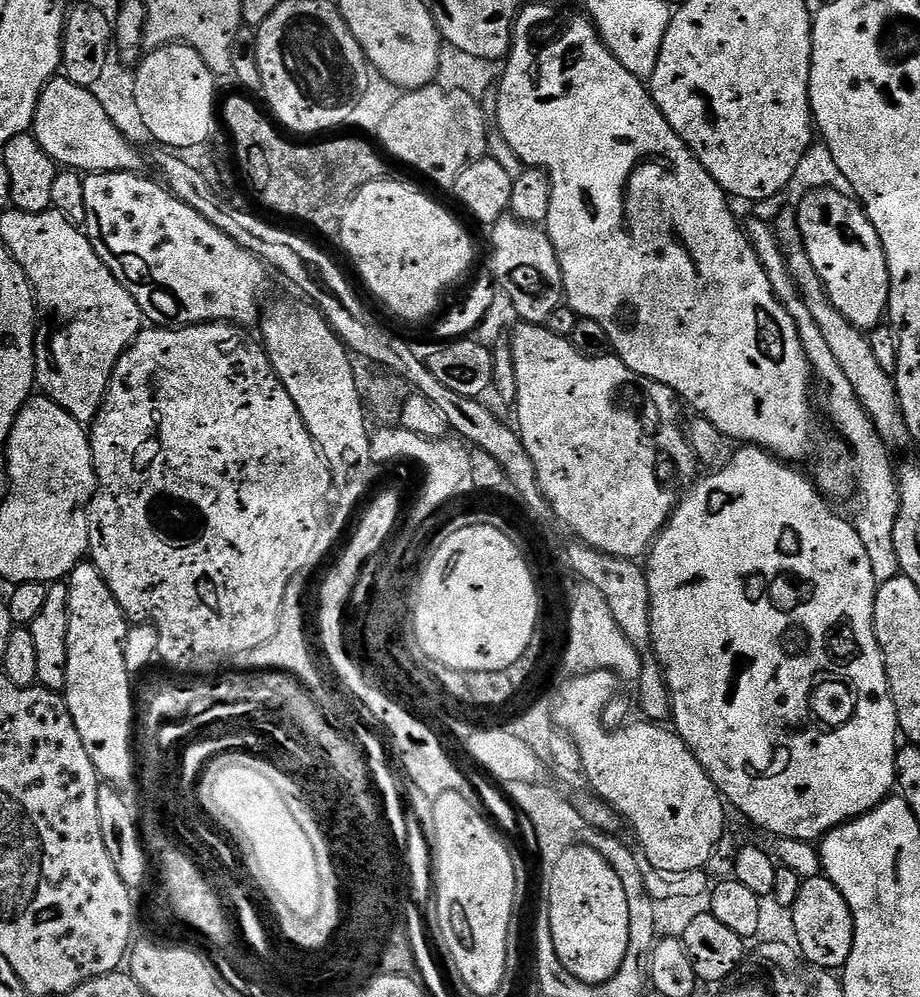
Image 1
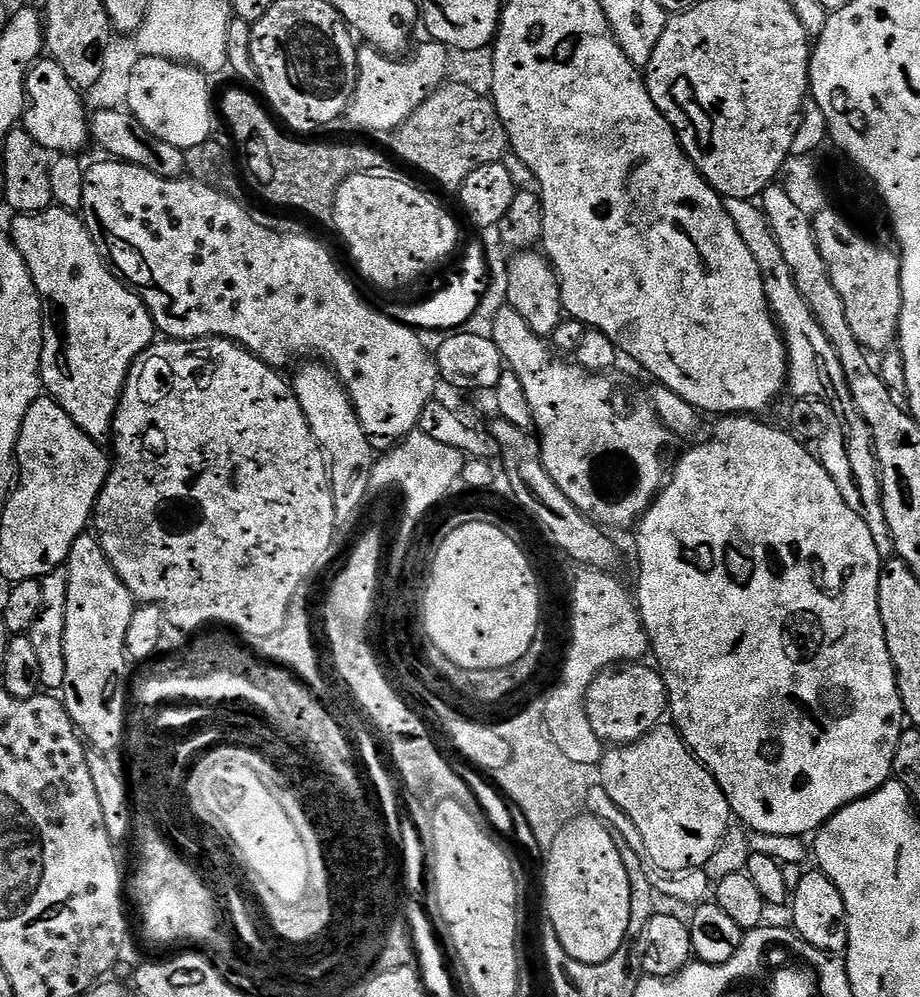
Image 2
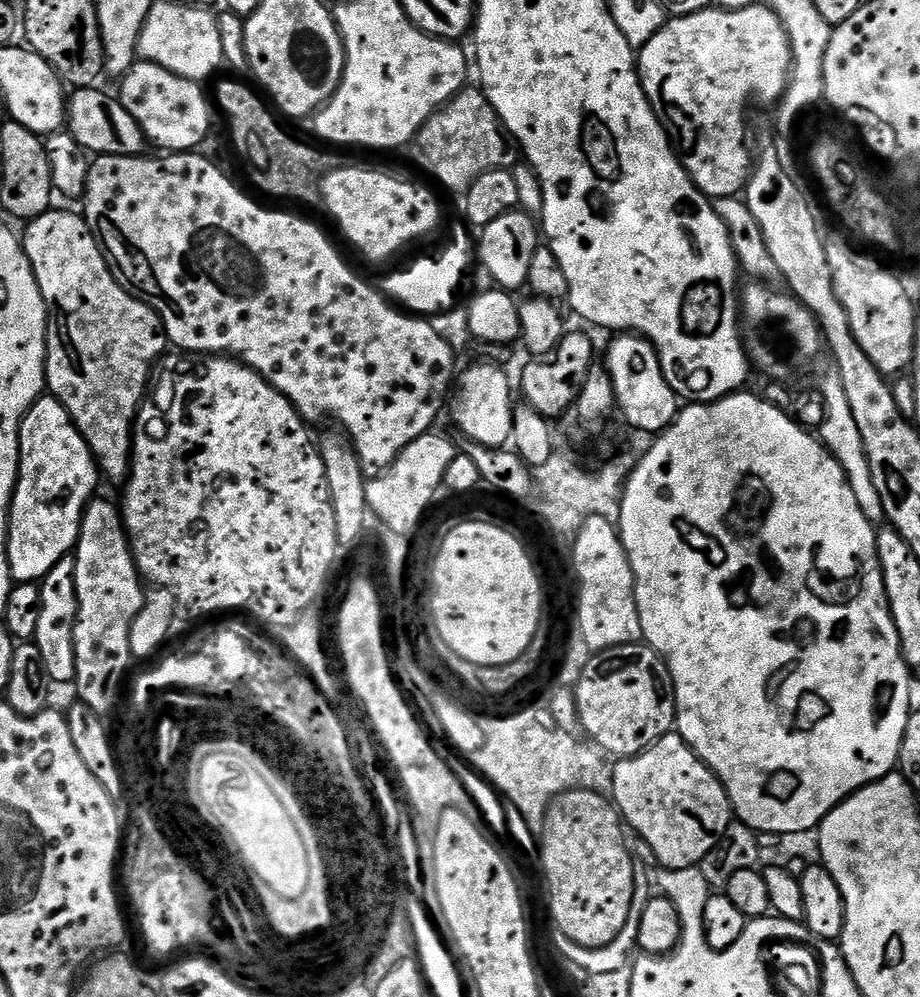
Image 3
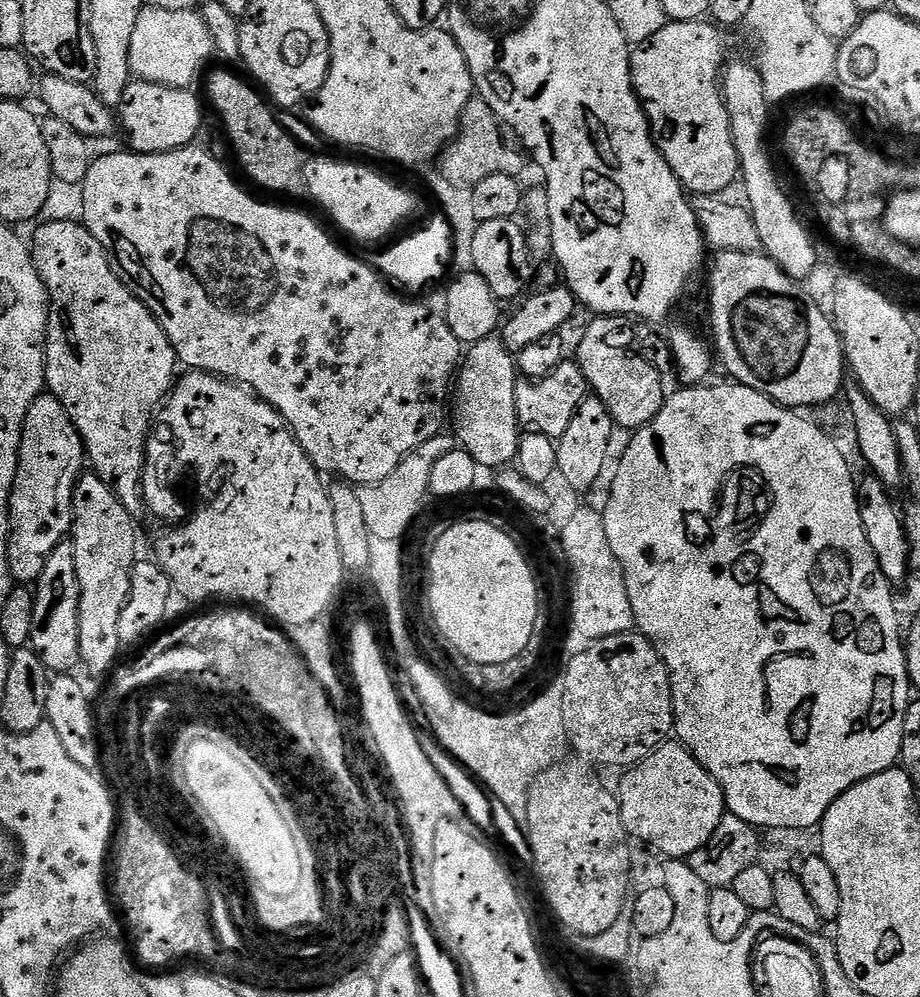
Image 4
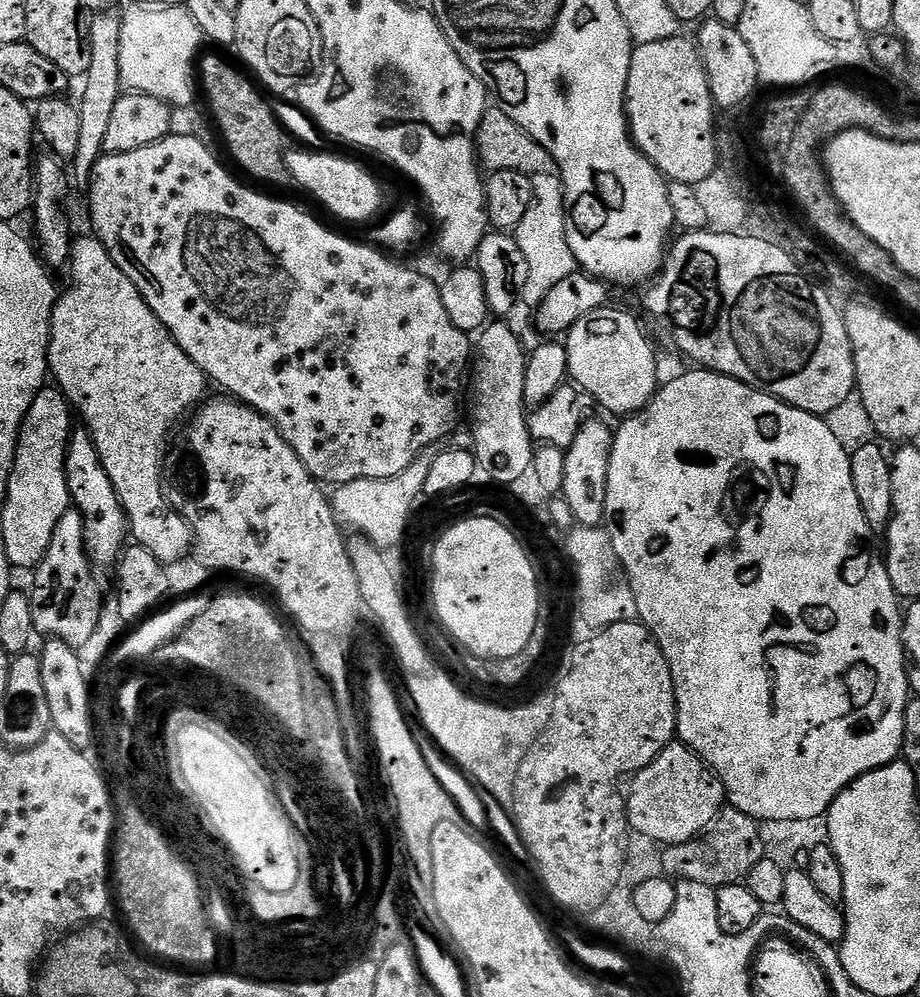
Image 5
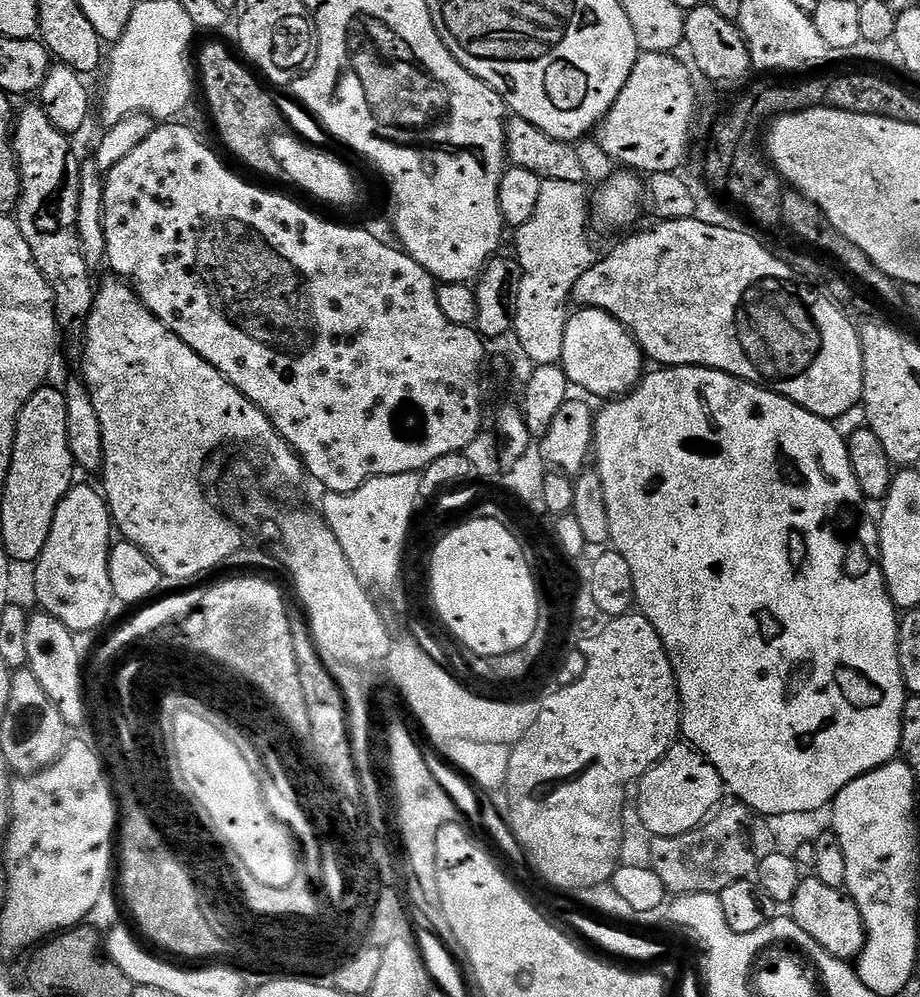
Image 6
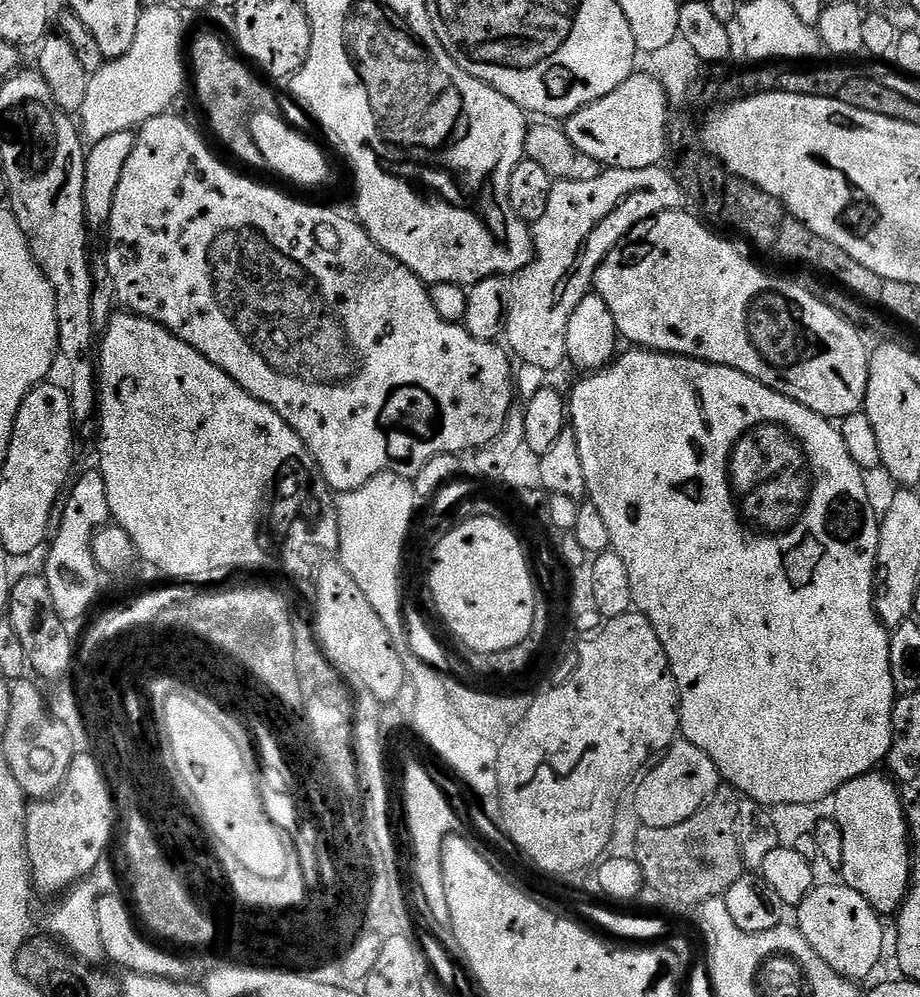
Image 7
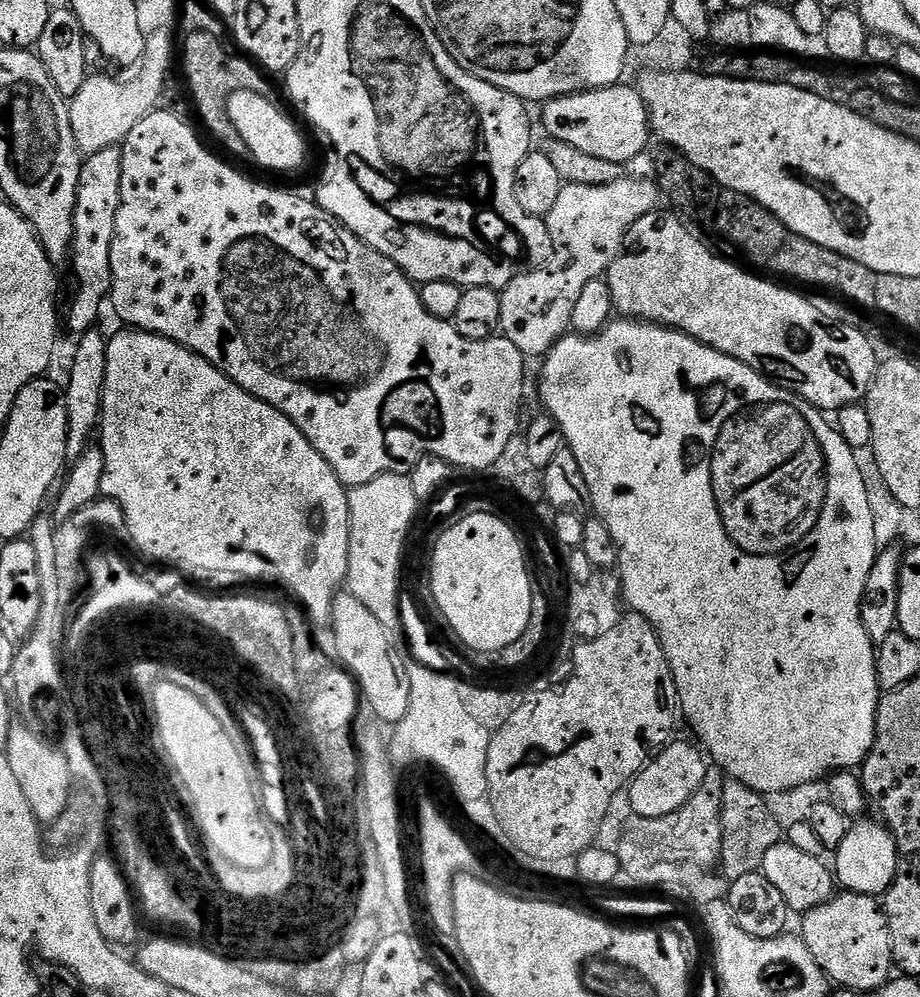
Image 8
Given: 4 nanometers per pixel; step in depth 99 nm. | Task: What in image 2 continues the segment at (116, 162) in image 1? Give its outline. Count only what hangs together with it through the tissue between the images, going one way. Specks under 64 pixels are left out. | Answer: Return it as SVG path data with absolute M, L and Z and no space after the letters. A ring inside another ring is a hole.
M41 58L28 72L26 107L22 117L26 129L50 154L80 154L90 144L90 112L81 89L74 87L70 78L51 58Z

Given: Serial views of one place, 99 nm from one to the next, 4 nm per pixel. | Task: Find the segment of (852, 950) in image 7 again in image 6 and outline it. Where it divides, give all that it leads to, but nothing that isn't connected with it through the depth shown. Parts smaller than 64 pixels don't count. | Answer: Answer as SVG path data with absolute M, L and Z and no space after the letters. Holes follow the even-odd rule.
M808 874L801 879L798 890L790 905L790 919L798 922L826 954L839 960L855 961L866 942L866 930L862 922L862 914L858 914L858 906L847 891L826 886L816 875ZM792 911L792 912L791 912Z

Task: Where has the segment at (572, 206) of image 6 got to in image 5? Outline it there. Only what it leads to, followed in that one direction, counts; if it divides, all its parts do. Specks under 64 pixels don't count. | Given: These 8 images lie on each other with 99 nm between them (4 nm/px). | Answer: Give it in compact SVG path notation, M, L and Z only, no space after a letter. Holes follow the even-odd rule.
M557 173L532 176L533 197L522 222L514 230L519 249L527 262L526 284L521 292L521 303L530 308L539 307L546 295L563 278L577 271L578 265L566 240L564 185Z

